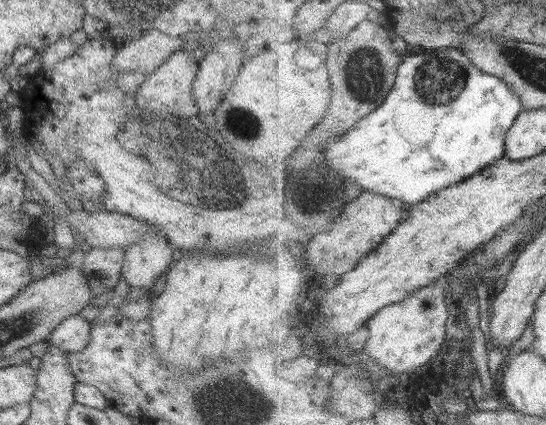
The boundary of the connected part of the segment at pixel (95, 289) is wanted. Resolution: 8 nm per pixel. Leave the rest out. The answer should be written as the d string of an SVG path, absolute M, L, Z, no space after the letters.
M92 247L83 254L81 271L87 278L88 290L92 292L94 299L102 293L113 290L121 277L122 248Z

